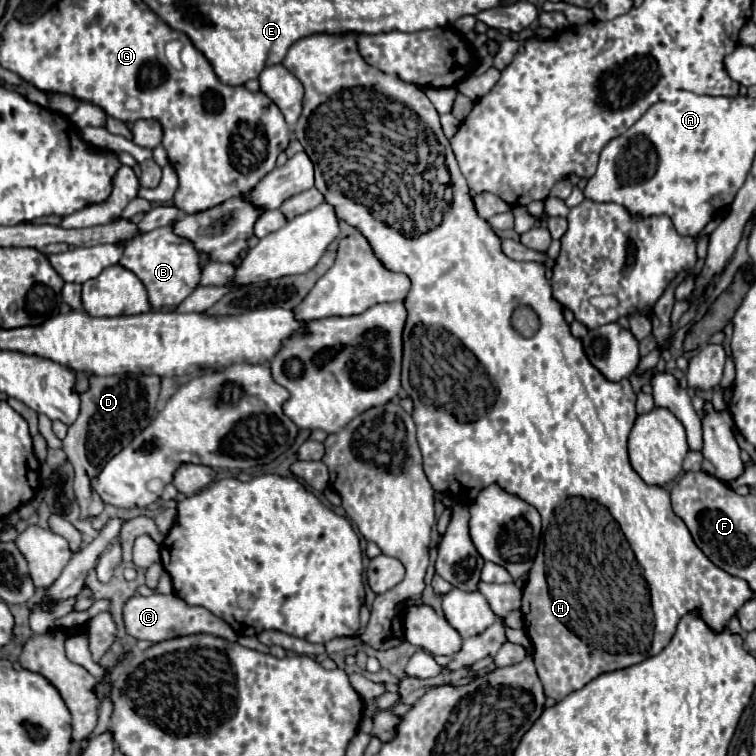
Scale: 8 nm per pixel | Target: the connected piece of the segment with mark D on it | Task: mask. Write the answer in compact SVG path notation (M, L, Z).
M111 375L111 377L91 377L91 387L81 395L81 411L77 421L69 427L63 439L63 451L75 469L75 497L81 505L83 517L99 515L105 505L103 499L91 489L91 481L99 475L99 469L115 457L125 445L131 443L157 415L155 403L159 395L157 375Z

